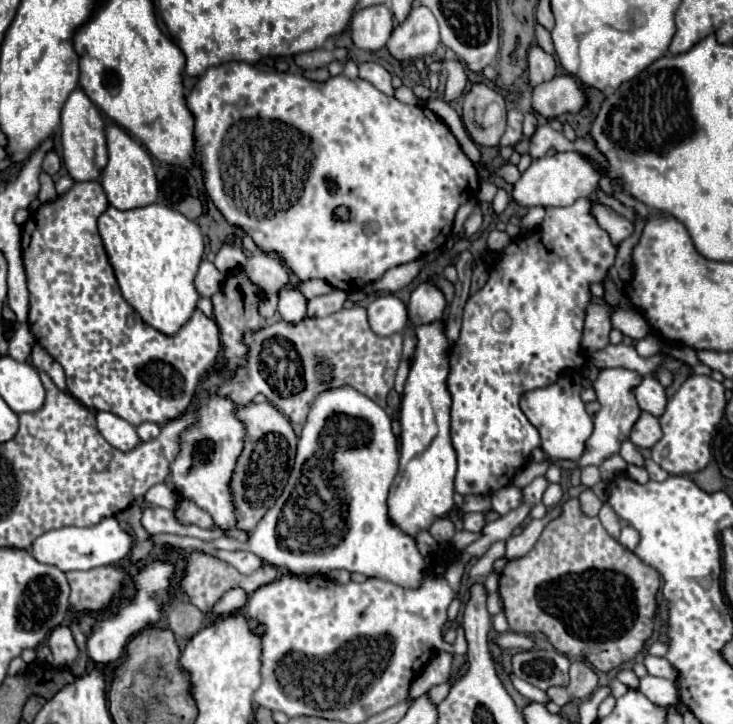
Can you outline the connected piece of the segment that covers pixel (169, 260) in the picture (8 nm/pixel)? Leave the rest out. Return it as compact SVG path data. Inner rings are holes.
M156 202L128 212L108 206L98 216L98 232L126 302L138 310L144 322L162 334L176 334L192 316L200 296L194 288L194 276L204 254L200 226Z

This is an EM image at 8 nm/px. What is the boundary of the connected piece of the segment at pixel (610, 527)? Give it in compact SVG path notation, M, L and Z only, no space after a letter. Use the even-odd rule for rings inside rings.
M604 504L602 510L600 510L600 514L598 514L598 518L600 518L602 526L606 528L606 532L608 532L612 538L618 538L618 536L620 536L622 526L620 526L620 520L618 520L618 516L614 514L614 510L612 510L610 506Z

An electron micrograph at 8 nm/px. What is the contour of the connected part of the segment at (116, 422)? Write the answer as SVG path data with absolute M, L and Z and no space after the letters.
M96 412L96 420L98 420L100 434L114 448L128 452L140 442L136 428L132 424L128 424L126 420L122 420L120 416L116 416L112 412Z

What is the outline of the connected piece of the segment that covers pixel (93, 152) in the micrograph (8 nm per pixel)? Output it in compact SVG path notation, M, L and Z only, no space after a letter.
M76 88L62 108L62 158L76 182L100 180L100 172L108 162L104 120L82 88Z

